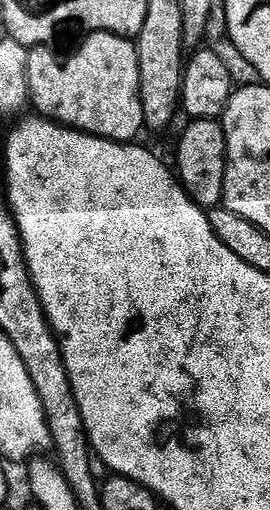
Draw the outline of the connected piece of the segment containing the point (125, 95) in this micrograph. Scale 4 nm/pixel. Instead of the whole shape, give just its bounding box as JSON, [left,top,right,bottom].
[27,32,146,144]

